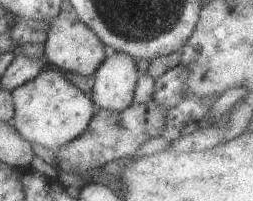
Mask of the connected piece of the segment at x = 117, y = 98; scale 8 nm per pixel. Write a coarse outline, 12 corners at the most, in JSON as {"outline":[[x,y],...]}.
{"outline":[[110,51],[91,97],[100,109],[134,104],[138,60]]}

